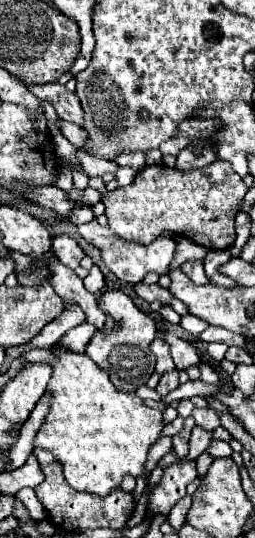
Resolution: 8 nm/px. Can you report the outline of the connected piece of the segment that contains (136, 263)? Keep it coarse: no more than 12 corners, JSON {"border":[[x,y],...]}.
{"border":[[96,219],[78,233],[100,249],[106,267],[122,281],[146,273],[166,275],[176,241],[150,245],[124,241]]}

